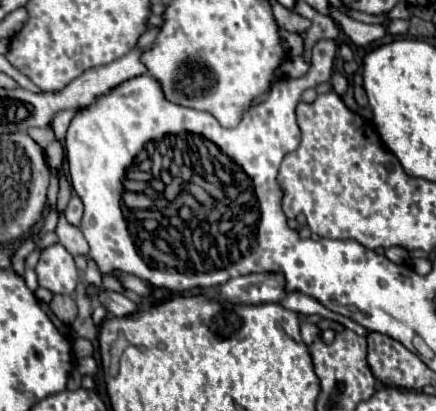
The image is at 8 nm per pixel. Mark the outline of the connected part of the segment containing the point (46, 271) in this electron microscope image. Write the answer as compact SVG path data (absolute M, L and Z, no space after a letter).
M55 243L43 249L37 263L39 285L49 289L51 293L73 295L77 287L77 267L73 255L61 245Z

